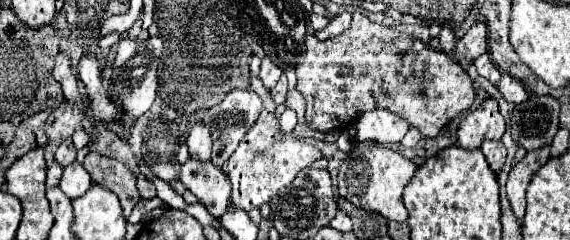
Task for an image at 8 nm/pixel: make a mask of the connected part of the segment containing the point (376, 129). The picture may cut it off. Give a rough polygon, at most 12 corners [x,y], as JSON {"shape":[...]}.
{"shape":[[389,109],[357,119],[357,139],[399,143],[409,123]]}

